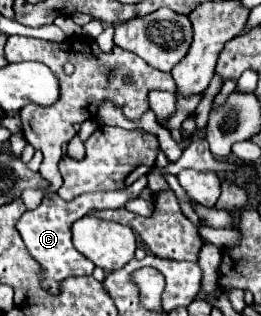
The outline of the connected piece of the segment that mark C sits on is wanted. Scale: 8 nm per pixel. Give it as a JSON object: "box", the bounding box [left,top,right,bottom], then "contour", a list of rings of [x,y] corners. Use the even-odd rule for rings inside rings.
{"box":[16,177,146,287],"contour":[[[140,177],[132,183],[132,187],[126,187],[122,191],[88,193],[88,195],[80,195],[72,201],[64,201],[56,193],[46,193],[38,209],[26,211],[20,217],[16,229],[20,231],[30,255],[44,267],[44,281],[42,281],[44,287],[48,287],[48,283],[58,283],[58,281],[62,281],[70,275],[92,275],[96,265],[92,261],[88,261],[82,253],[76,253],[76,249],[70,241],[72,223],[78,221],[80,217],[84,217],[90,209],[118,209],[118,207],[124,207],[126,201],[130,197],[138,197],[144,187],[146,187],[146,177]]]}

